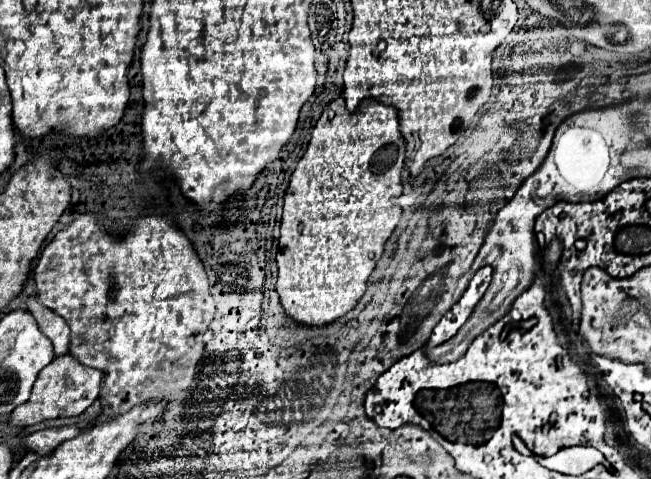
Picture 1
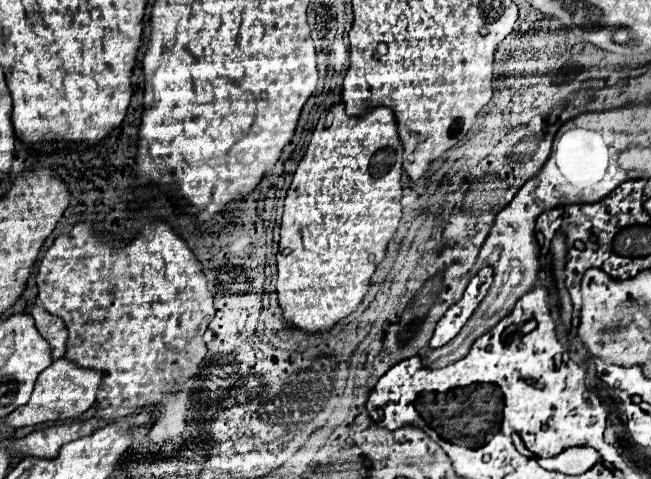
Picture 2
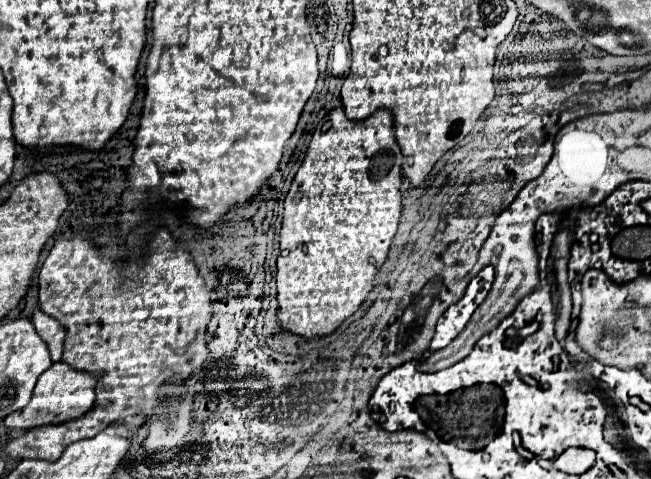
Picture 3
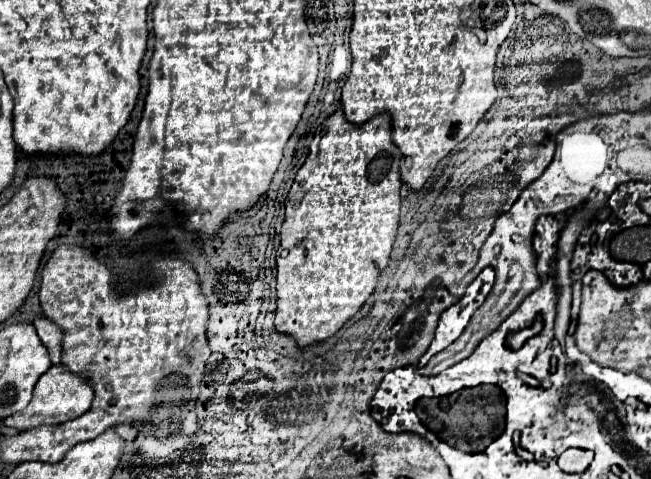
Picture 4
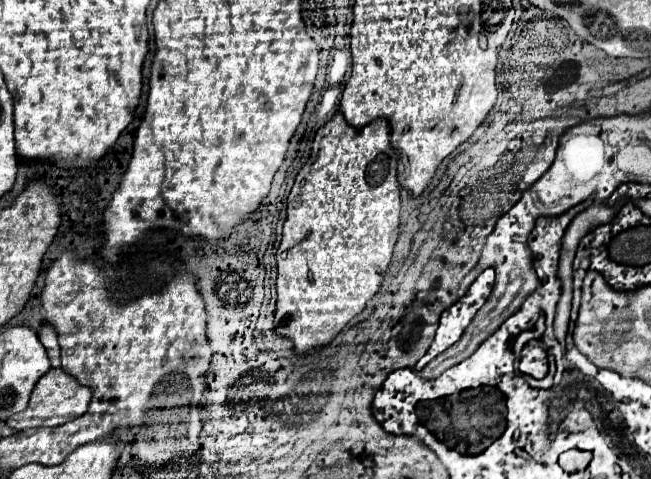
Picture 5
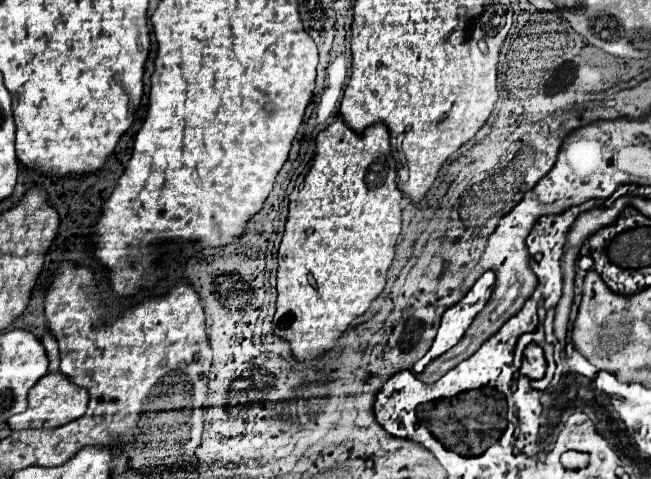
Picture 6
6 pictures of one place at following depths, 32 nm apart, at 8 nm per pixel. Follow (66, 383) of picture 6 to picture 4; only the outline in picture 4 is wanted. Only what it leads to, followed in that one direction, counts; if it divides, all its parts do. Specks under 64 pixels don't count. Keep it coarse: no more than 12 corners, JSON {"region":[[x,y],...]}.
{"region":[[56,364],[4,424],[28,430],[88,412],[92,384]]}

